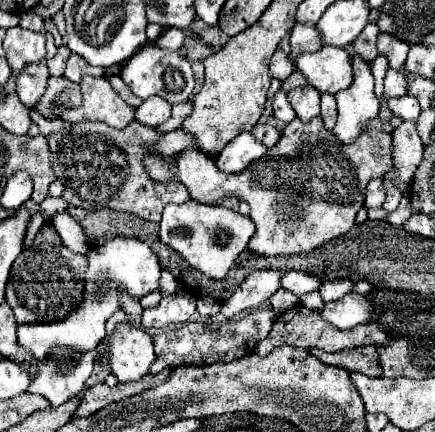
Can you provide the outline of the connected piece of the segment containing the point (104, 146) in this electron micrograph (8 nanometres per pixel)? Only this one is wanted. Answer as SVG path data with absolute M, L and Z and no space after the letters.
M132 120L126 128L116 130L102 122L80 122L66 124L66 128L48 138L50 160L54 164L54 174L64 182L64 198L72 206L86 210L122 210L132 212L144 220L158 222L164 206L182 204L190 196L180 182L154 182L144 166L142 158L146 154L144 144L156 144L160 134L154 128L142 126L138 120Z

